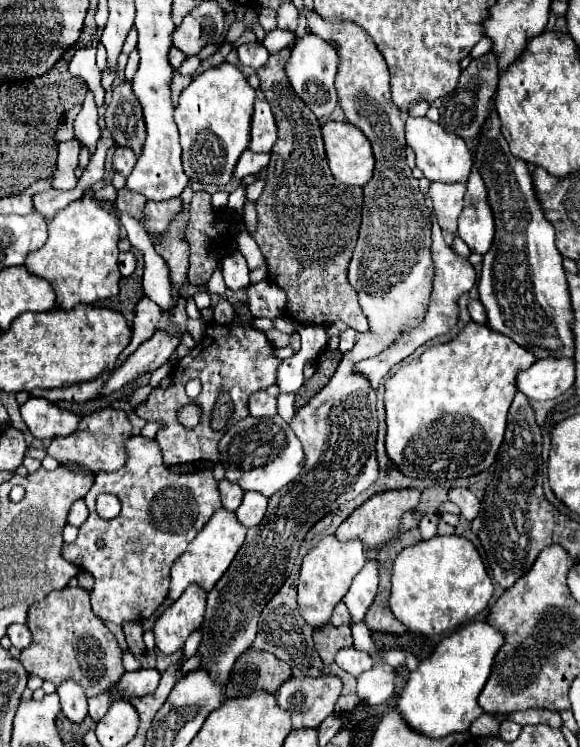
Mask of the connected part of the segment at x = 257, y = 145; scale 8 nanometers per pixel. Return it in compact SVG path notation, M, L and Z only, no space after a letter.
M256 100L254 104L254 120L252 120L252 150L254 152L270 152L278 138L278 128L270 104L266 100Z

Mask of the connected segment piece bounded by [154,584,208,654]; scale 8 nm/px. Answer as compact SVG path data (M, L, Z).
M198 584L186 588L186 592L156 620L154 634L156 646L164 654L176 654L184 648L186 638L202 624L206 612L208 592Z

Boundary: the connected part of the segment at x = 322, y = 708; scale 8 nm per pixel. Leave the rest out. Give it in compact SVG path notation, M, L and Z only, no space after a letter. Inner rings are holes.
M336 676L290 678L278 690L278 706L292 716L294 728L318 728L336 706L342 682Z

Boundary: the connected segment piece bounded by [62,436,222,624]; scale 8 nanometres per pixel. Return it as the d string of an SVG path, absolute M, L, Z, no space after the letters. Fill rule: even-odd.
M130 436L126 442L128 460L120 470L114 472L98 472L92 490L86 494L86 504L90 516L80 526L78 540L74 544L64 544L64 558L76 564L82 570L88 570L96 584L90 593L90 603L94 614L102 620L110 620L114 624L122 624L126 620L144 620L166 600L170 586L170 568L172 564L186 552L186 546L196 538L196 534L204 528L210 516L222 508L218 484L212 476L212 470L198 470L192 474L172 472L162 462L160 446L144 436ZM102 492L110 492L120 500L120 514L114 520L104 520L96 514L96 496ZM102 538L104 546L98 546L96 540Z

